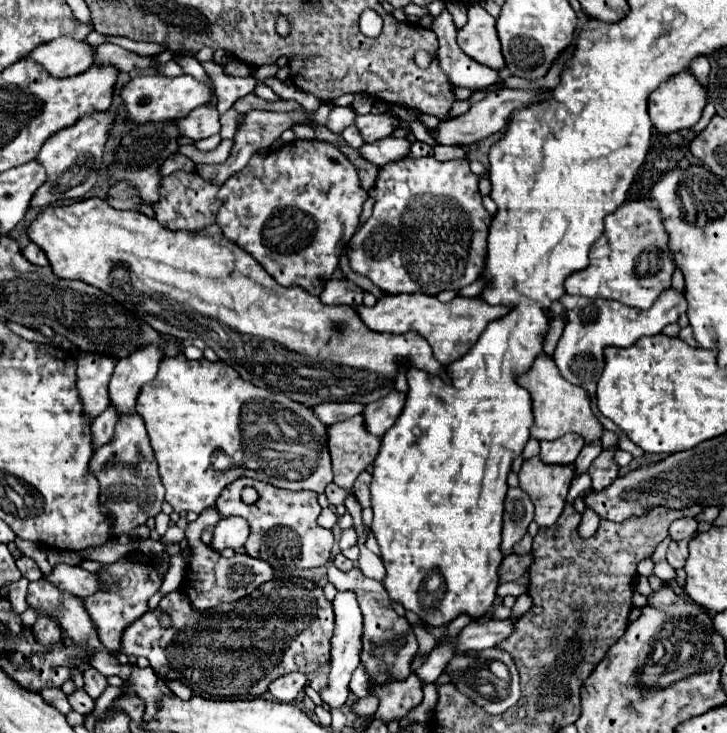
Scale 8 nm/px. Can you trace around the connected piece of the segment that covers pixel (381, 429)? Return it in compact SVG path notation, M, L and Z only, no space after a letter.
M391 391L387 397L365 405L363 419L365 419L365 429L371 435L381 437L401 415L401 409L405 405L405 393Z

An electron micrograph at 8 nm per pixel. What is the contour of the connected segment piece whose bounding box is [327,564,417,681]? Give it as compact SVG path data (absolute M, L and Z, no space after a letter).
M330 564L327 571L329 581L339 589L339 591L355 591L363 617L365 617L365 627L363 627L363 651L361 651L361 663L367 667L367 673L379 681L379 677L393 673L395 679L403 681L409 677L409 663L417 653L417 639L411 629L411 625L405 621L405 617L397 615L391 605L389 605L389 595L385 587L379 581L373 581L361 573L361 569L355 565L351 571L341 571L335 565Z

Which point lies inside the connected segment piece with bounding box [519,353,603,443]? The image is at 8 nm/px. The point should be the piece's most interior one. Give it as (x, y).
(560, 407)

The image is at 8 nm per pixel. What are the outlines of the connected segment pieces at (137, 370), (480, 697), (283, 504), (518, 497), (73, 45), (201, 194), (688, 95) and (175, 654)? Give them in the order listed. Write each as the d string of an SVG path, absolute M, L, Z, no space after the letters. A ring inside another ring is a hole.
M147 345L133 351L129 357L119 359L113 379L109 383L111 407L117 407L119 417L135 411L135 401L141 387L155 379L163 353L157 345Z
M495 647L483 649L483 651L479 651L479 655L475 659L467 659L463 653L459 653L449 661L447 671L453 673L453 683L457 685L457 689L461 693L465 693L473 703L481 705L491 715L499 715L499 713L507 711L521 697L517 667L515 667L513 659L509 657L509 653L505 653L501 649L495 649Z
M243 477L223 489L217 499L217 509L221 517L247 519L251 533L245 543L245 551L255 559L267 561L277 573L283 573L287 569L319 567L325 565L331 557L333 531L319 527L317 517L321 513L321 507L317 503L317 493L313 491L287 491L257 479ZM245 487L253 487L259 493L259 499L251 505L241 501L241 491Z
M519 487L509 489L503 513L503 541L501 541L503 557L513 555L515 543L523 539L531 521L533 521L533 503L529 501L527 493L523 493Z
M69 37L53 39L53 43L45 43L45 47L35 47L27 57L45 67L49 75L65 79L77 73L83 73L91 67L93 47L85 41L75 41Z
M175 171L173 175L167 175L161 181L159 187L161 199L151 205L155 211L155 219L165 229L191 229L191 231L205 229L215 223L217 211L221 207L221 201L217 201L217 191L219 185L203 179L197 171Z
M685 71L661 83L657 91L649 95L649 117L657 133L667 135L693 127L703 113L707 103L705 89L695 81L695 77Z
M303 577L265 581L245 599L237 603L223 603L219 611L193 611L193 607L189 607L189 599L181 595L181 589L175 589L167 593L155 609L149 609L145 615L141 615L141 619L137 619L137 623L131 623L125 629L119 653L147 657L161 679L181 681L195 695L205 699L249 699L263 695L269 683L281 675L293 671L311 675L313 671L319 671L321 665L329 663L333 619L333 605L325 597L323 587ZM161 611L171 615L173 629L161 629L157 623L157 613Z

